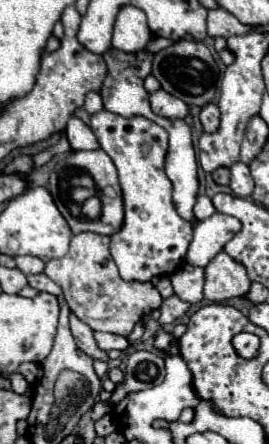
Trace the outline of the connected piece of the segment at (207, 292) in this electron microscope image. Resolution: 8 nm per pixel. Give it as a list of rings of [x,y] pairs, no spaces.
[[[218,253],[206,265],[204,297],[212,303],[224,303],[234,297],[244,297],[250,291],[252,281],[246,275],[244,265],[234,261],[226,253]]]

